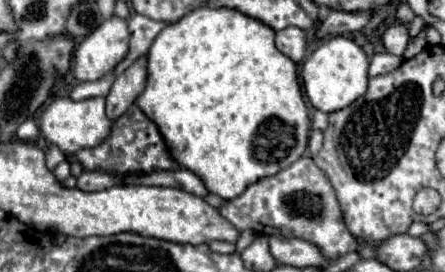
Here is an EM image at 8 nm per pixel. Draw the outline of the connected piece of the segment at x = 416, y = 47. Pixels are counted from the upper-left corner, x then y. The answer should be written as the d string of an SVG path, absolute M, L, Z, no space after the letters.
M421 32L417 38L411 38L411 40L409 40L409 46L407 46L407 50L403 52L403 58L405 58L405 60L413 58L413 56L419 54L425 46L427 46L427 42L425 42L425 32Z

